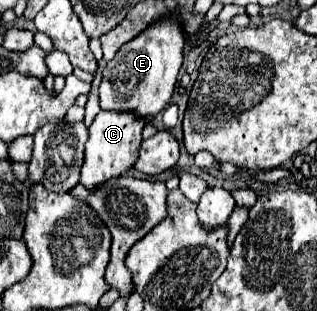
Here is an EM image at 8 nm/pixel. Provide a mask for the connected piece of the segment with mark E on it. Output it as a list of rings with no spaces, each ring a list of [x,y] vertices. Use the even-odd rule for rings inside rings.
[[[164,19],[160,23],[154,23],[152,27],[142,31],[136,39],[126,43],[112,61],[108,61],[100,83],[100,107],[104,111],[136,111],[144,121],[156,117],[162,109],[166,109],[166,105],[172,99],[182,69],[182,57],[184,57],[182,23],[178,19]]]

